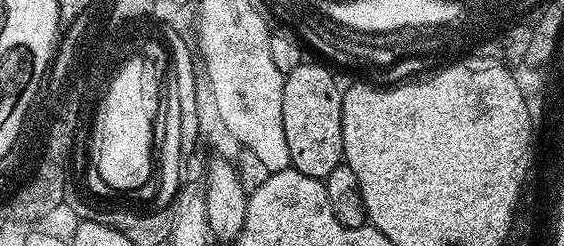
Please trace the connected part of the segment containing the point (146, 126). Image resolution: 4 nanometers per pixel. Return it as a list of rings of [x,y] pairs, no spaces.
[[[131,63],[122,67],[121,78],[114,82],[111,97],[105,99],[103,117],[95,117],[92,123],[93,138],[89,141],[89,153],[93,156],[90,157],[91,163],[99,169],[99,175],[110,190],[118,189],[119,192],[125,193],[128,189],[137,189],[140,185],[147,184],[149,176],[151,178],[154,176],[153,124],[161,102],[158,88],[150,79],[150,67],[139,63]]]

